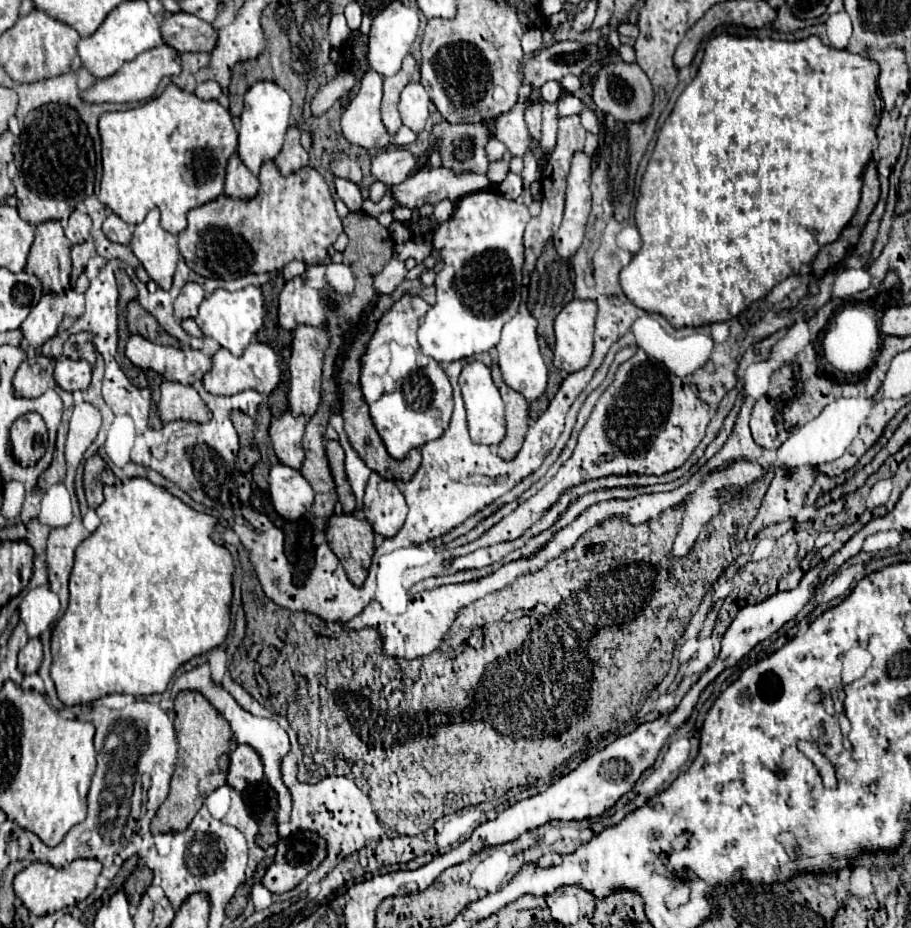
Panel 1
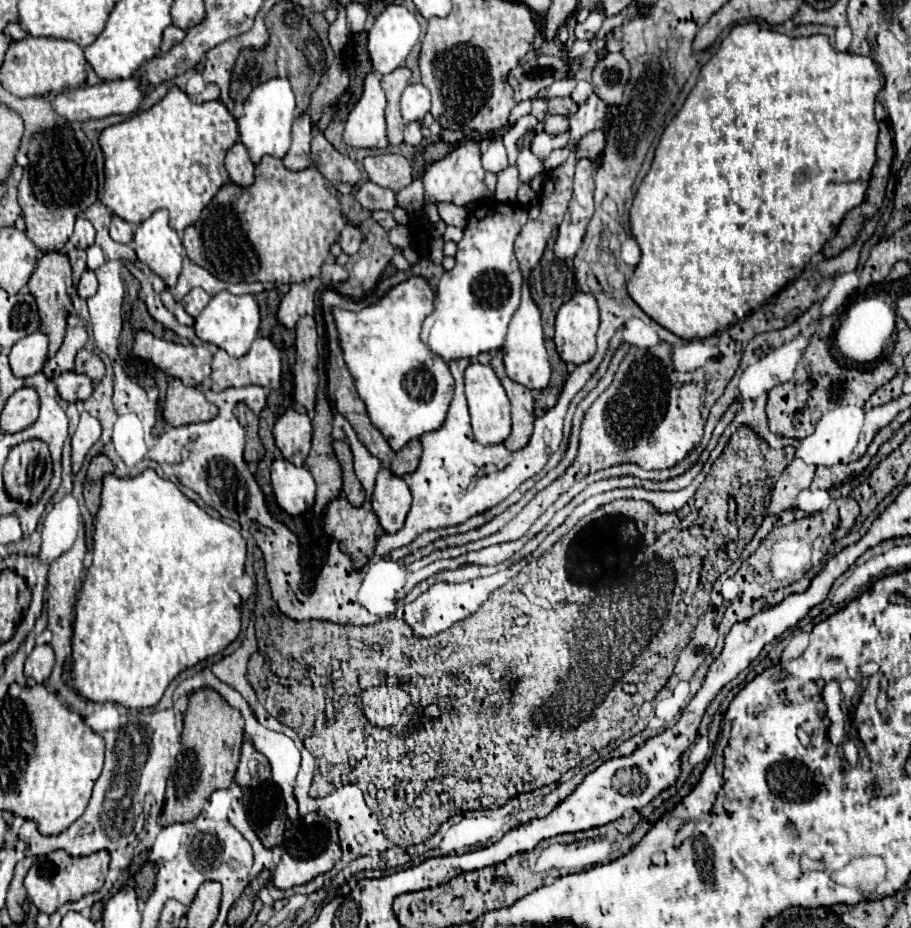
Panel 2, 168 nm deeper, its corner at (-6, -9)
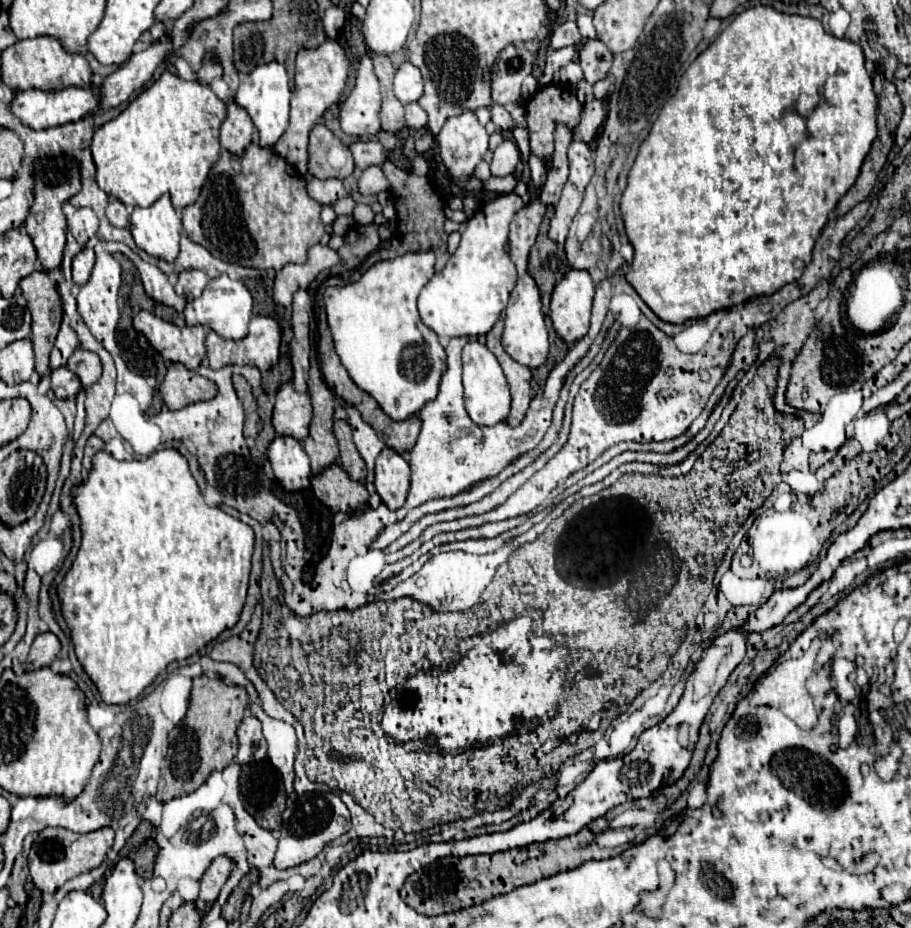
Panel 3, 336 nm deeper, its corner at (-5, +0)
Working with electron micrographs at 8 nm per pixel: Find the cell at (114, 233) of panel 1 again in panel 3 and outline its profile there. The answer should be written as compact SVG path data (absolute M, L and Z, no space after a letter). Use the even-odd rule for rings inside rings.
M111 199L109 207L107 207L107 219L115 227L127 227L129 225L129 211L127 211L127 207L121 201Z

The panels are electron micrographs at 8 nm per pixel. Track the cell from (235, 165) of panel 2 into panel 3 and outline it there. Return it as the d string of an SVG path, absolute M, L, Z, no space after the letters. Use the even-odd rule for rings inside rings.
M235 103L227 107L227 119L221 125L221 147L231 155L245 155L251 143L259 143L259 133L245 109Z

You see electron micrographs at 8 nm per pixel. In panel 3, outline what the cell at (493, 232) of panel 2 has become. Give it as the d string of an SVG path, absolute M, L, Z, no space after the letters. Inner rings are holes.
M507 193L485 203L467 221L457 251L447 261L445 269L423 287L419 295L421 321L433 329L441 341L453 337L481 337L487 335L507 307L509 295L517 283L517 269L505 251L509 223L523 207L519 195Z

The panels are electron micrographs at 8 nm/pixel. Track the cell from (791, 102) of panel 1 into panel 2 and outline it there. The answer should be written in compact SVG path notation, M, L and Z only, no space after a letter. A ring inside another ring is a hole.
M758 22L738 24L732 32L722 40L718 52L702 66L696 86L688 94L680 112L674 120L664 128L660 142L654 152L652 166L644 180L638 186L630 208L630 230L632 238L638 242L642 250L642 258L628 282L630 298L660 326L674 332L684 340L692 338L708 338L718 330L726 330L734 322L744 318L746 308L756 308L784 286L794 282L806 262L810 262L812 254L818 254L822 246L834 236L846 212L858 206L864 200L864 192L868 188L870 172L876 162L876 142L878 142L878 122L874 118L874 102L876 94L882 88L884 78L882 70L872 62L870 56L836 52L828 36L786 36L774 30L760 26Z

